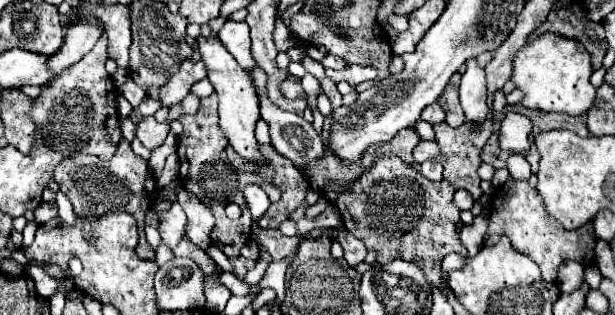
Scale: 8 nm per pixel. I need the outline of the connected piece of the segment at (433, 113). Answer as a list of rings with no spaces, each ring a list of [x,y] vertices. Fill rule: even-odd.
[[[434,103],[434,105],[430,105],[430,107],[426,107],[424,111],[422,111],[422,119],[426,119],[428,123],[442,123],[444,121],[444,109],[438,105],[438,103]]]

